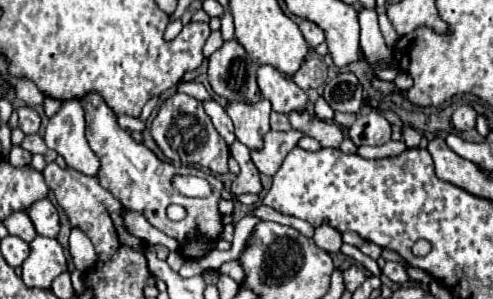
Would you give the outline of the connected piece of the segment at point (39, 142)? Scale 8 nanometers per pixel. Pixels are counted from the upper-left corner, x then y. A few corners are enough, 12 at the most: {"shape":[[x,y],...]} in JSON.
{"shape":[[39,134],[25,136],[21,146],[31,154],[42,154],[47,163],[55,161],[55,151],[45,146]]}

